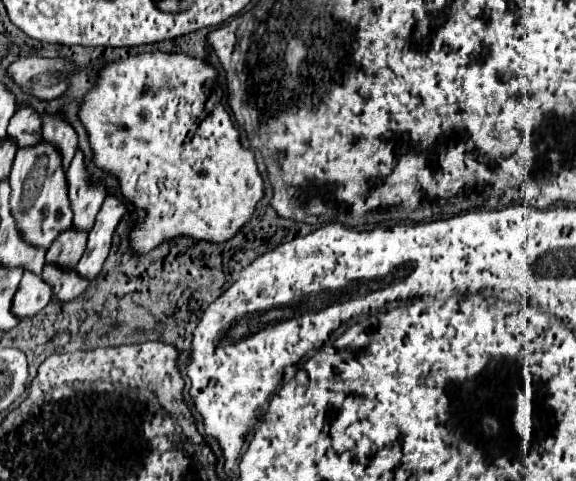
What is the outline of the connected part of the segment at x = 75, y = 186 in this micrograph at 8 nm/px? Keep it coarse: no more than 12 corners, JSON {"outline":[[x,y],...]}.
{"outline":[[78,150],[68,168],[72,226],[90,232],[104,202]]}

